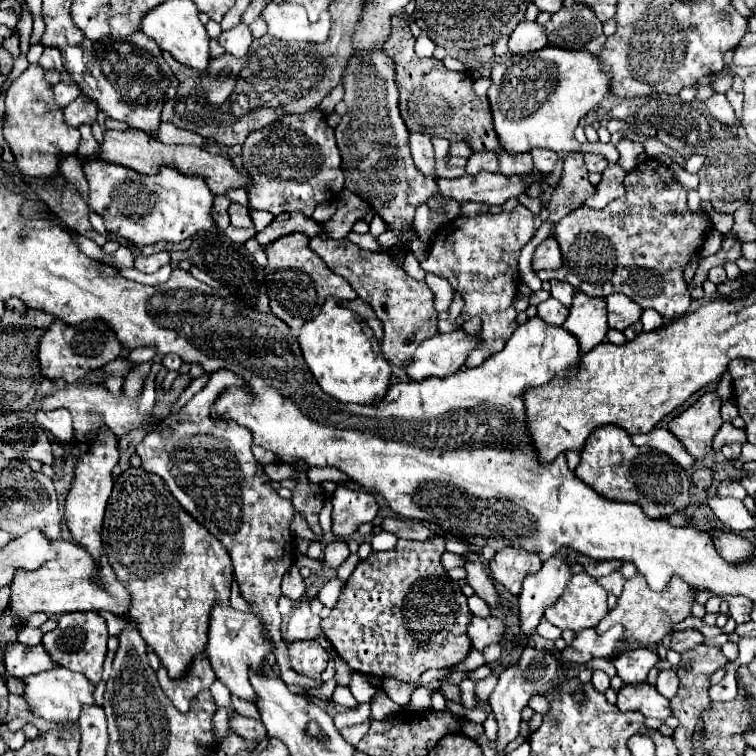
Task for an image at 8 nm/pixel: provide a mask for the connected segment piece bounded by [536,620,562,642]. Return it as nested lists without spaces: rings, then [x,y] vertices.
[[[542,620],[540,624],[538,624],[538,630],[536,630],[542,638],[546,638],[546,640],[558,640],[560,636],[562,636],[562,630],[556,630],[556,626],[552,626],[552,624],[548,624],[546,620]]]

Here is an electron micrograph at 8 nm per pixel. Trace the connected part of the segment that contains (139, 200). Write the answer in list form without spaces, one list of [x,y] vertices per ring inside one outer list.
[[[106,160],[84,164],[84,174],[90,184],[90,208],[104,218],[110,234],[132,242],[136,248],[160,240],[178,244],[198,230],[216,230],[216,220],[212,218],[214,194],[201,176],[180,174],[166,166],[158,174],[148,176]]]

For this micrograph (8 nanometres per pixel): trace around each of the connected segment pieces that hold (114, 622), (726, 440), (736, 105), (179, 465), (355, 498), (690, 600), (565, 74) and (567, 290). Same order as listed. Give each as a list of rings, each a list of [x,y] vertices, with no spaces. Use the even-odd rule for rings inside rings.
[[[100,610],[98,613],[106,620],[110,636],[119,635],[119,633],[128,625],[126,619],[119,618],[118,616],[108,611]]]
[[[724,422],[722,428],[718,430],[718,434],[716,434],[712,446],[714,446],[714,450],[720,450],[720,446],[724,446],[724,444],[732,444],[732,442],[740,442],[740,444],[744,444],[744,442],[746,442],[746,434],[744,434],[744,430],[734,428],[730,422]]]
[[[732,88],[726,92],[726,96],[728,96],[728,102],[732,104],[732,108],[734,108],[734,112],[736,112],[736,118],[738,118],[738,126],[742,126],[742,94],[738,94],[738,92],[734,92]]]
[[[216,370],[210,376],[210,382],[180,410],[180,414],[176,418],[172,418],[168,424],[172,428],[172,438],[164,440],[160,438],[160,434],[150,432],[144,436],[144,440],[136,446],[136,454],[142,458],[142,468],[146,472],[158,474],[166,484],[168,490],[172,492],[172,496],[180,502],[180,506],[192,514],[192,518],[202,524],[212,536],[216,536],[224,548],[228,550],[230,558],[232,558],[232,566],[234,566],[234,576],[240,588],[242,598],[252,606],[254,616],[260,618],[260,622],[264,624],[264,636],[268,638],[268,642],[272,642],[272,652],[276,656],[276,662],[282,670],[282,680],[286,684],[298,684],[304,688],[316,688],[322,684],[322,680],[314,680],[308,676],[300,676],[290,668],[290,660],[288,660],[288,648],[286,642],[282,638],[280,632],[280,612],[278,612],[278,598],[280,598],[280,582],[284,572],[290,568],[292,564],[292,540],[294,534],[290,530],[292,518],[294,518],[294,508],[290,504],[290,500],[280,498],[272,486],[270,486],[270,478],[260,478],[262,474],[262,466],[260,462],[254,458],[252,454],[252,432],[232,420],[214,420],[212,418],[212,406],[216,404],[216,400],[220,398],[222,390],[226,388],[242,388],[246,386],[244,378],[240,378],[234,372],[228,370]]]
[[[340,484],[332,498],[332,532],[334,536],[348,538],[364,522],[372,522],[378,514],[376,496],[362,490],[350,490]]]
[[[634,574],[632,578],[626,580],[616,608],[608,616],[602,618],[600,626],[596,626],[596,630],[606,632],[614,624],[622,624],[626,628],[626,638],[632,644],[632,648],[652,648],[678,622],[692,616],[694,600],[696,600],[696,590],[686,580],[680,580],[680,576],[672,576],[670,584],[658,592],[658,590],[648,588],[646,578],[642,578],[642,574]]]
[[[548,46],[536,54],[514,54],[502,62],[492,64],[492,86],[488,90],[488,100],[494,114],[494,130],[502,142],[502,148],[518,154],[530,152],[532,148],[548,148],[558,154],[570,154],[580,148],[574,138],[574,130],[580,120],[598,108],[600,100],[610,92],[610,76],[602,70],[598,56],[586,50],[564,50]]]
[[[550,280],[550,284],[552,284],[550,294],[552,294],[556,300],[560,300],[562,304],[570,306],[570,304],[572,304],[572,296],[574,296],[574,288],[568,286],[568,282],[562,282],[562,280]]]

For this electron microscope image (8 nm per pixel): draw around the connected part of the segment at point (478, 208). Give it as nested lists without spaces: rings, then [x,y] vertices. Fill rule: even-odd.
[[[464,202],[464,204],[460,204],[460,208],[462,208],[464,216],[478,216],[478,214],[488,212],[488,206],[480,204],[480,202]]]

